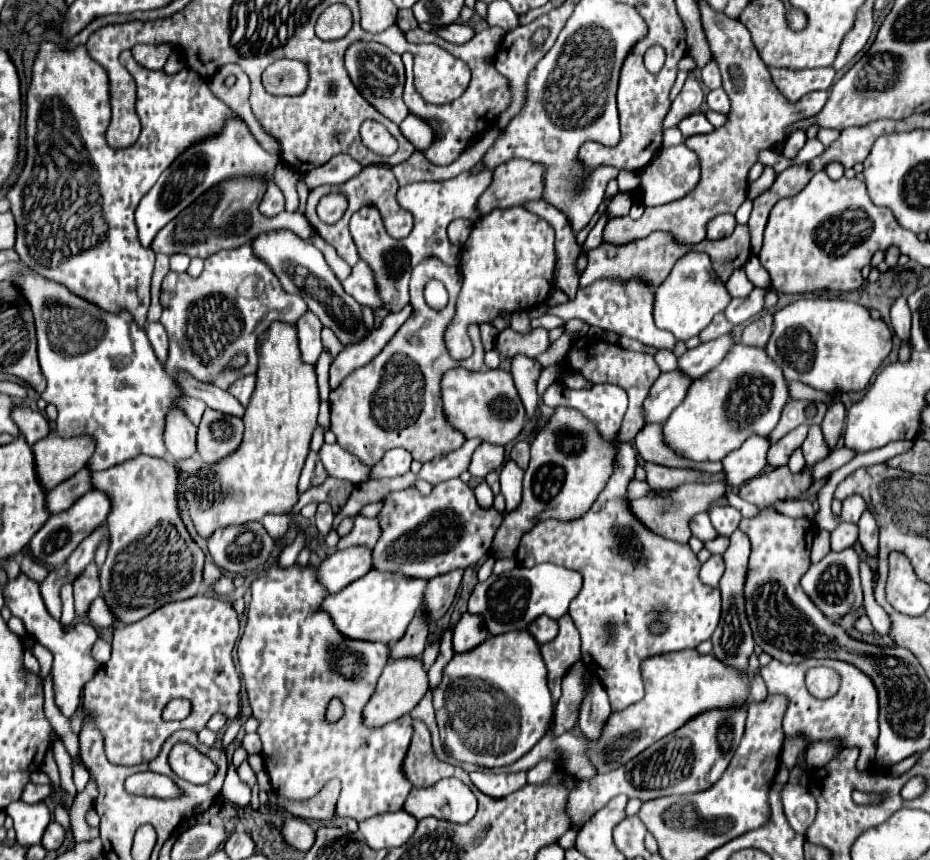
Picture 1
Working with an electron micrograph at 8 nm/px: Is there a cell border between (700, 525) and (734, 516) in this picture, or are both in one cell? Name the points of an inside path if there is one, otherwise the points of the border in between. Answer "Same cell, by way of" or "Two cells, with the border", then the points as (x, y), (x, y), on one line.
Two cells, with the border (708, 512), (709, 518), (711, 519), (711, 522), (713, 523), (713, 526), (715, 527), (715, 530), (717, 531), (718, 535)

